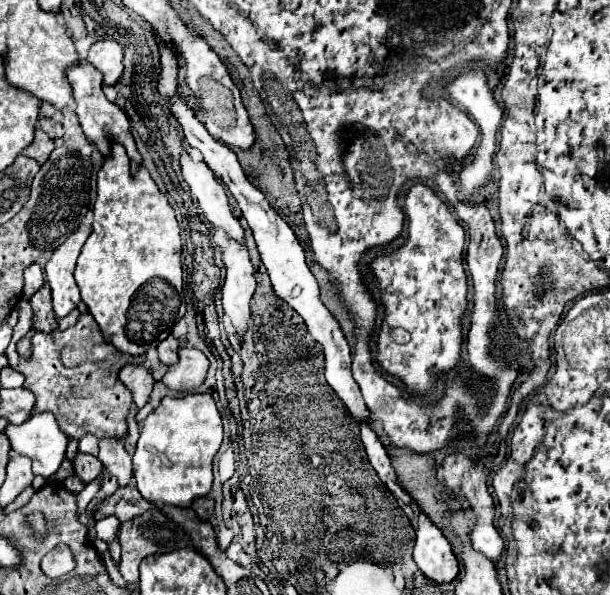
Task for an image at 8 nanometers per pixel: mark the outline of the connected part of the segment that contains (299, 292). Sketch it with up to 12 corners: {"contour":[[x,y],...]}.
{"contour":[[159,45],[157,91],[249,223],[273,291],[325,353],[325,379],[371,423],[349,343],[319,299],[291,227],[181,97],[179,55]]}

